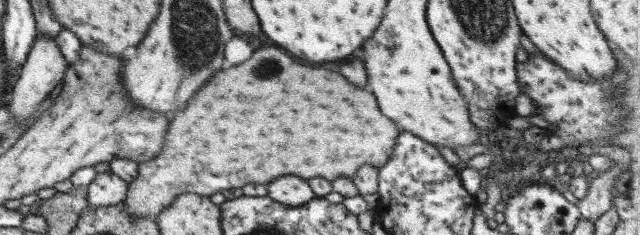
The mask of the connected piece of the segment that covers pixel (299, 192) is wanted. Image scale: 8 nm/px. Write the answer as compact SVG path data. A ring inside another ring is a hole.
M282 176L268 184L268 196L288 206L300 206L309 203L314 197L308 182L298 176Z

